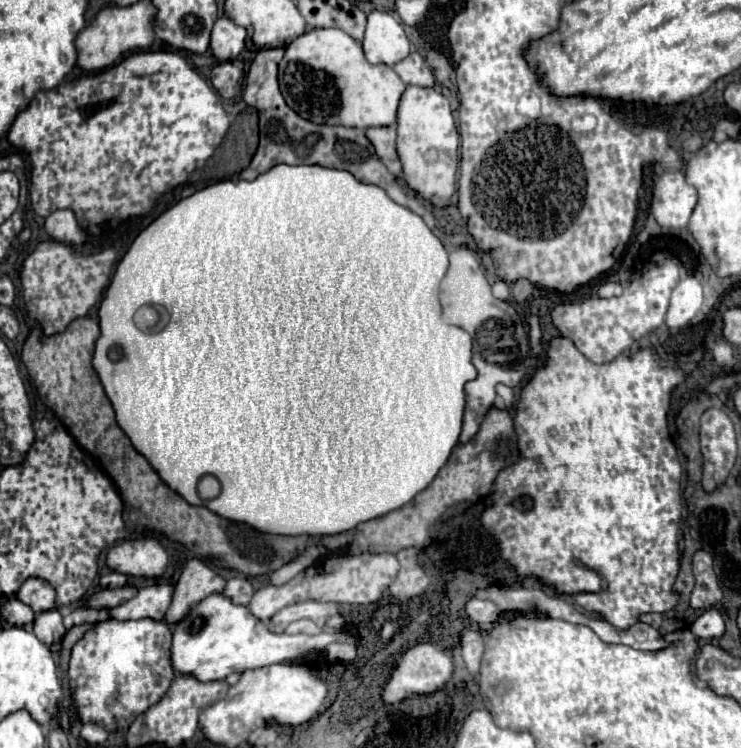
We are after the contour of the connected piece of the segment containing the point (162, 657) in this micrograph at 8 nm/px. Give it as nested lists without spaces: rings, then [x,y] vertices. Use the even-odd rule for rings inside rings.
[[[105,620],[97,622],[71,650],[69,684],[77,706],[79,722],[99,724],[107,732],[123,730],[153,706],[169,688],[175,670],[169,660],[171,630],[167,622],[143,620]]]

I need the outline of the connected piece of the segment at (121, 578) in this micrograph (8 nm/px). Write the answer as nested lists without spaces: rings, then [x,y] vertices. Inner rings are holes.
[[[111,572],[107,576],[101,576],[101,588],[121,588],[125,584],[129,584],[129,578],[125,574],[119,574],[119,572]]]

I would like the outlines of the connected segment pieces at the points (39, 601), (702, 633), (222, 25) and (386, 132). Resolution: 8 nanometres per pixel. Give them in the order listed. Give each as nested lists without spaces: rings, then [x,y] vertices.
[[[29,578],[17,592],[17,598],[33,608],[35,614],[41,614],[45,610],[55,608],[55,590],[49,582],[41,578]]]
[[[705,610],[691,626],[691,632],[695,634],[695,638],[699,640],[713,640],[719,638],[725,632],[725,624],[723,618],[717,610]]]
[[[221,16],[215,22],[215,28],[211,32],[211,50],[213,56],[221,62],[235,60],[243,48],[245,48],[247,32],[239,24],[235,24],[229,16]]]
[[[385,126],[385,128],[369,128],[367,130],[369,142],[375,146],[377,156],[383,160],[387,170],[395,176],[401,174],[401,162],[397,156],[397,128],[395,126]]]

